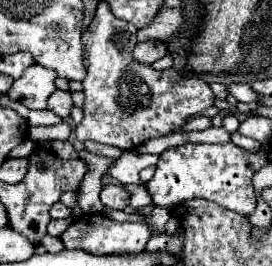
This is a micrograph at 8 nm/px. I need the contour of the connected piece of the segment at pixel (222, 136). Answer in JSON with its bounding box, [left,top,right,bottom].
[185,126,231,144]

